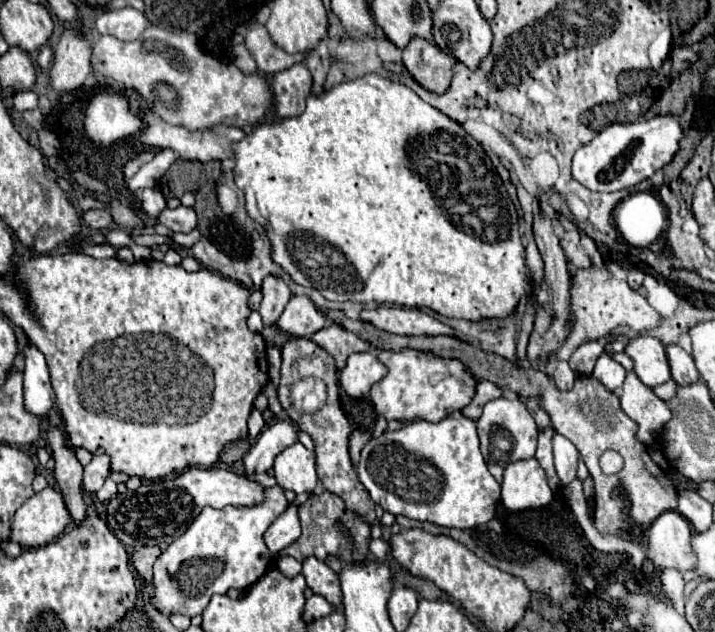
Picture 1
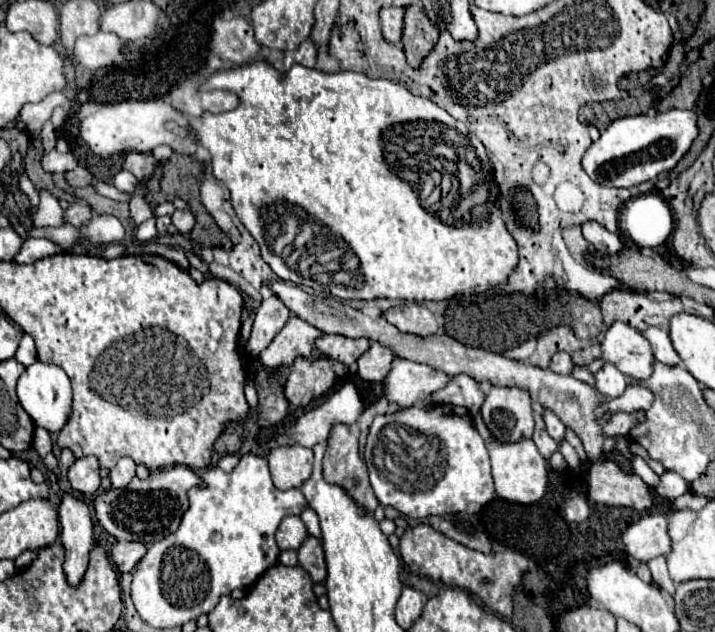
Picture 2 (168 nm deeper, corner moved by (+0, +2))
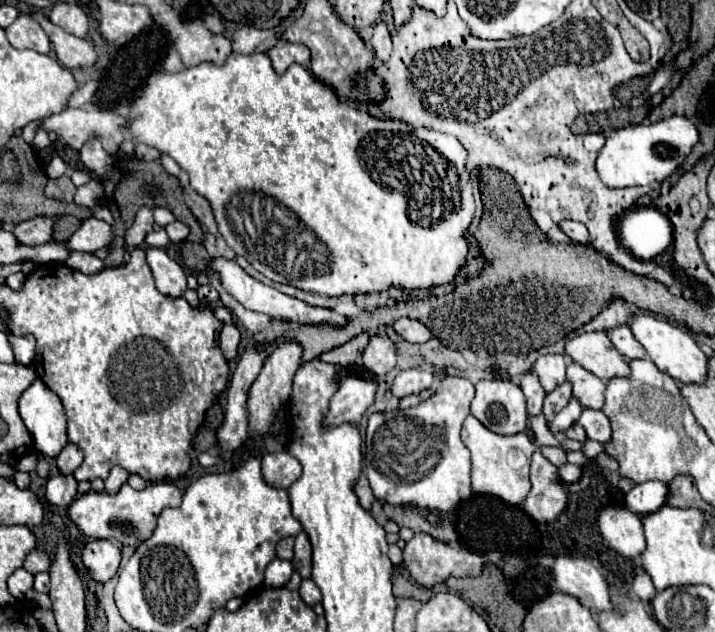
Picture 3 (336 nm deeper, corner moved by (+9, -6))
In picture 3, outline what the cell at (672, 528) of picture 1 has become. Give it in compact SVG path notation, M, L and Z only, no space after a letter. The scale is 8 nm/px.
M605 507L599 515L599 531L609 547L627 559L635 559L645 551L643 519L625 507Z

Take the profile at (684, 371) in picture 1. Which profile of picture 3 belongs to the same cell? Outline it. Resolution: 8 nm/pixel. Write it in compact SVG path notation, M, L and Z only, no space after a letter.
M615 327L615 329L607 331L607 335L611 337L611 341L617 347L617 351L621 355L625 355L627 359L643 359L647 355L645 347L633 337L629 327Z

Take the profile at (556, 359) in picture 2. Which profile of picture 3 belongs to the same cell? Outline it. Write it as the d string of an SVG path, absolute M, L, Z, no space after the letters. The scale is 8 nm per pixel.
M541 355L535 361L533 371L539 375L543 389L549 393L565 381L565 357L563 355Z

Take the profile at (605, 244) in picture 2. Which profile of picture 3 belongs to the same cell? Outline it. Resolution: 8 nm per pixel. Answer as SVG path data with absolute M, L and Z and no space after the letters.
M561 221L559 223L559 227L565 231L565 235L569 235L573 241L577 241L577 243L587 243L589 241L589 231L587 231L587 227L583 225L583 223L579 223L579 221Z

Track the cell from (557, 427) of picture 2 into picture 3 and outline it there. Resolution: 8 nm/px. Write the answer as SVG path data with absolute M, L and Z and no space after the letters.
M529 371L527 375L523 375L523 381L521 381L521 389L525 393L525 399L527 399L527 413L529 417L535 417L541 413L543 409L543 399L545 399L545 389L541 387L537 375L533 371Z

